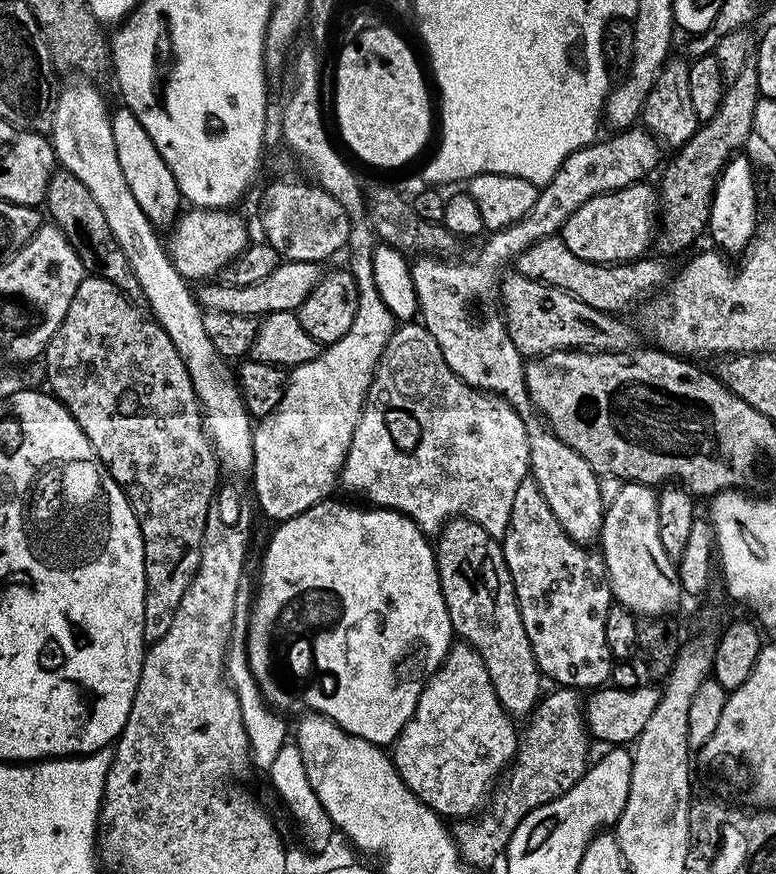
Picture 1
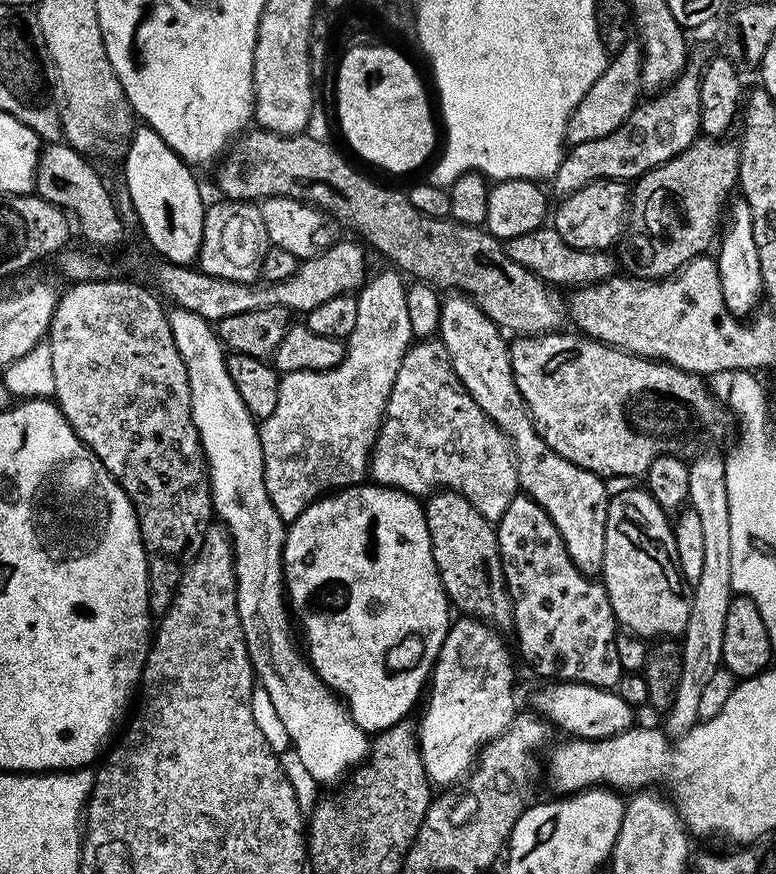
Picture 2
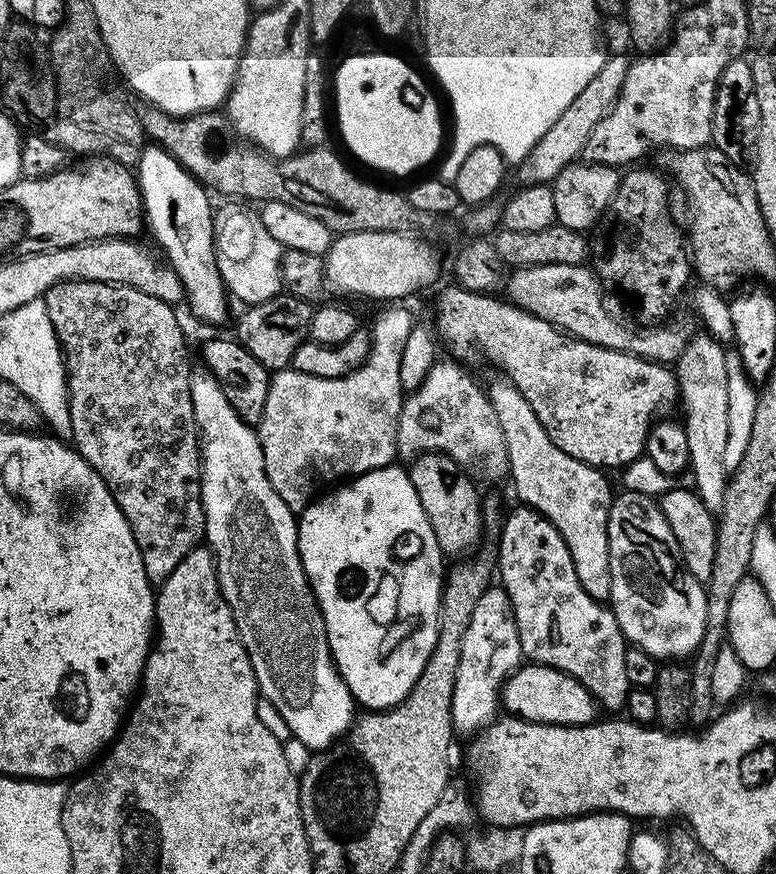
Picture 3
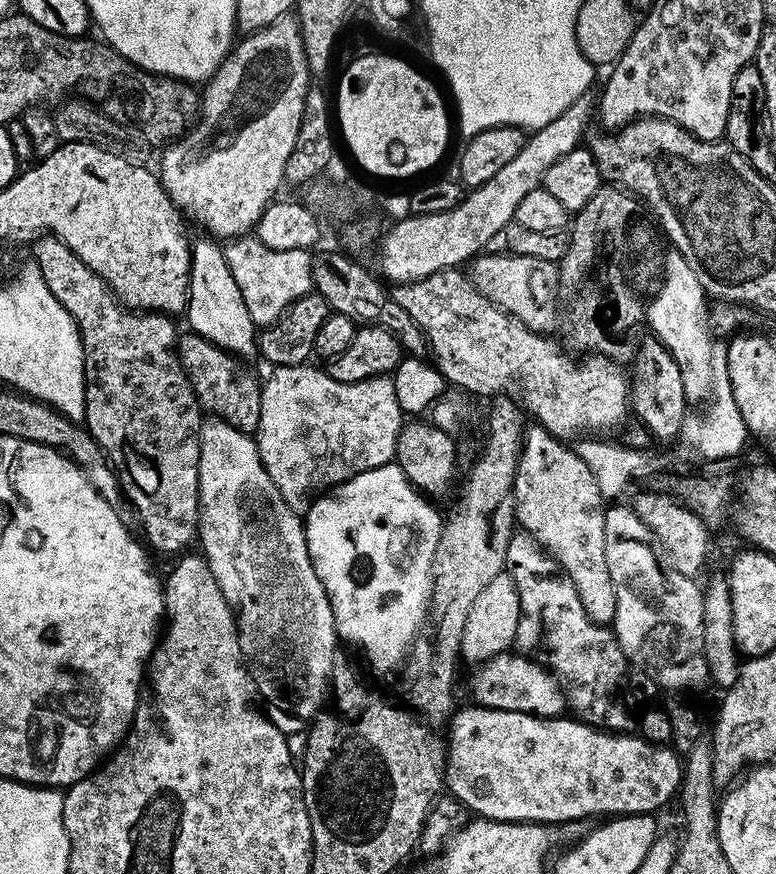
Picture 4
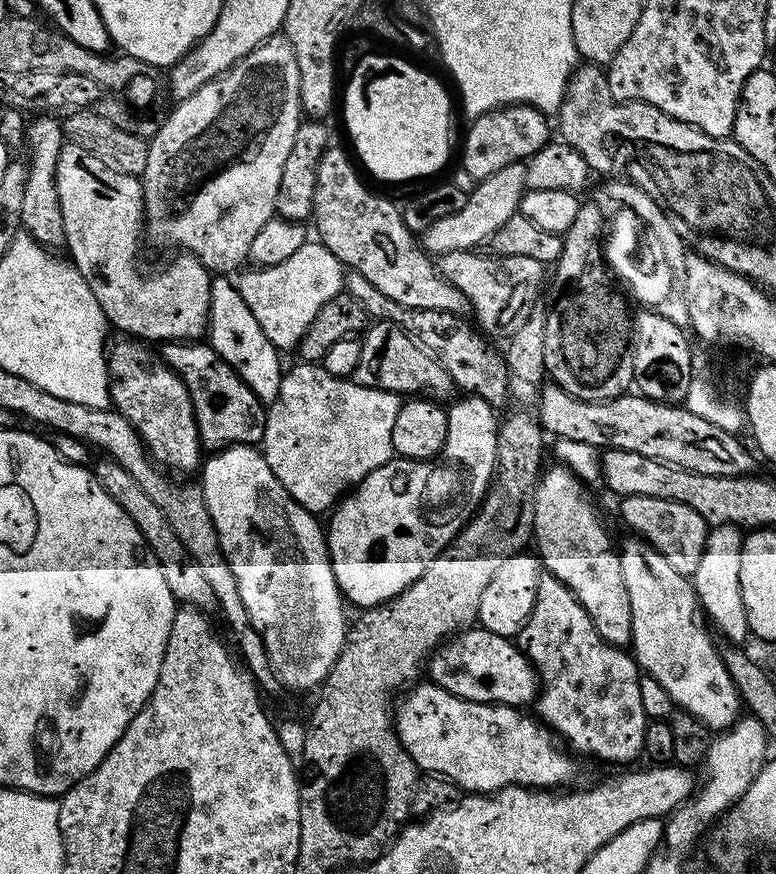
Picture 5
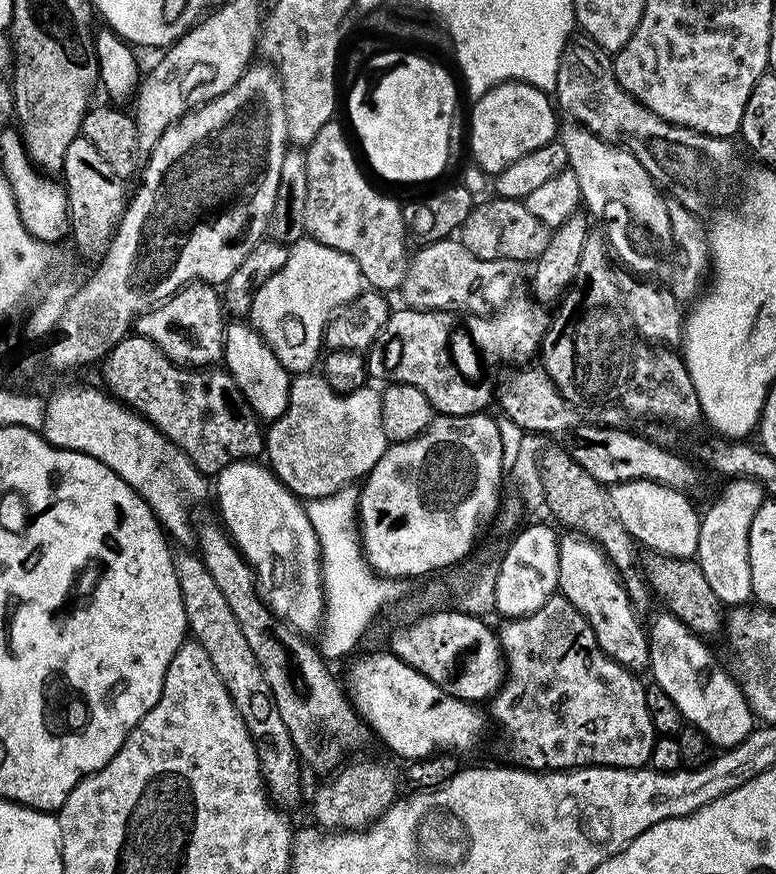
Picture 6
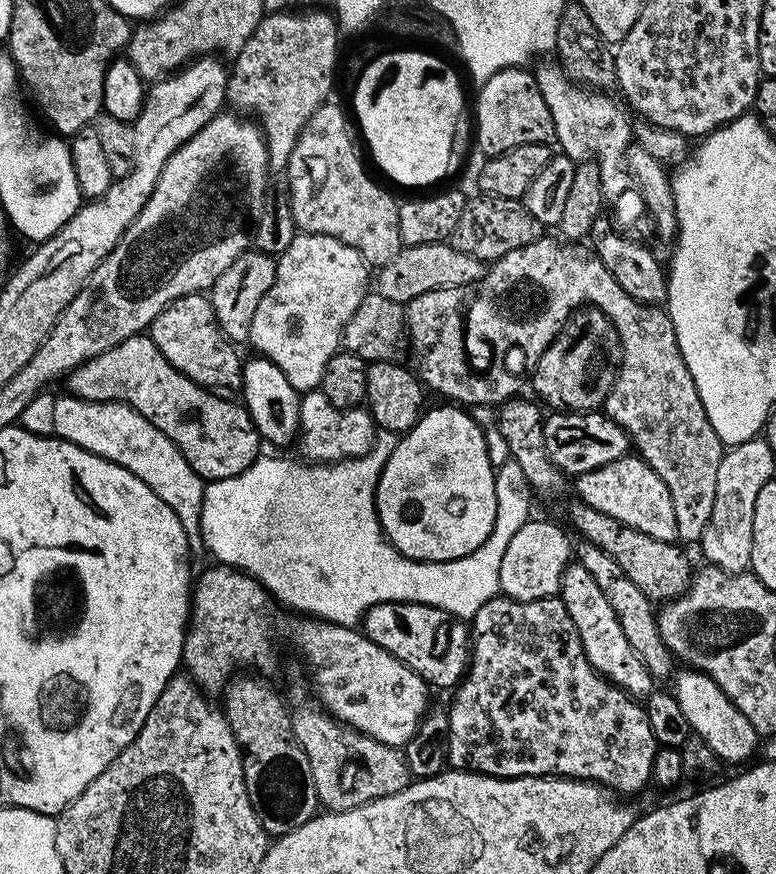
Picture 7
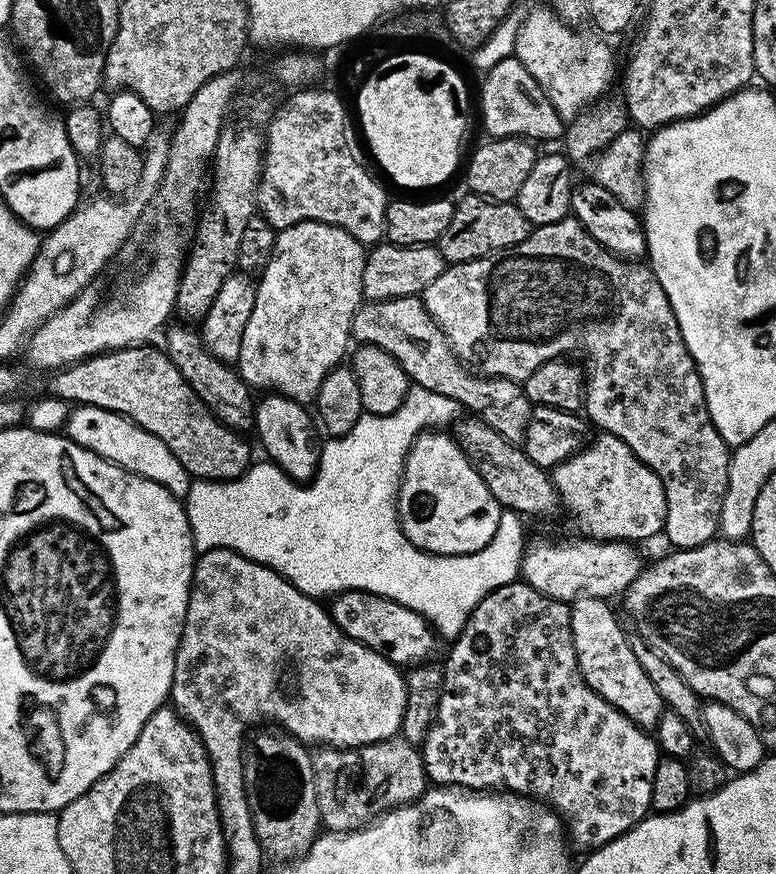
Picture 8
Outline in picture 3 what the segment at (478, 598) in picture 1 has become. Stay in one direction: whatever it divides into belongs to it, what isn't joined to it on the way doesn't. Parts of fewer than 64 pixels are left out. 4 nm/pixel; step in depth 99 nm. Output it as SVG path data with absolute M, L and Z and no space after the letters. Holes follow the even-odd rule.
M423 452L411 461L407 473L414 490L418 490L418 502L422 502L422 510L426 510L430 530L434 530L441 552L448 558L471 553L471 548L480 540L480 531L486 528L481 512L482 496L476 493L477 485L472 477L445 452Z

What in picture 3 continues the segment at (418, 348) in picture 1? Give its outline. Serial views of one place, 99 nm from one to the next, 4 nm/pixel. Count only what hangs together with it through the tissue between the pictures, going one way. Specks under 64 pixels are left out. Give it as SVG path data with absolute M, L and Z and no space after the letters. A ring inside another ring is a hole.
M452 358L437 359L431 365L426 378L412 392L404 397L404 405L398 418L396 431L396 451L399 459L411 462L423 452L445 452L462 471L467 472L473 481L500 480L509 475L506 442L502 434L502 426L498 426L498 414L494 414L494 406L490 406L487 391L479 388Z

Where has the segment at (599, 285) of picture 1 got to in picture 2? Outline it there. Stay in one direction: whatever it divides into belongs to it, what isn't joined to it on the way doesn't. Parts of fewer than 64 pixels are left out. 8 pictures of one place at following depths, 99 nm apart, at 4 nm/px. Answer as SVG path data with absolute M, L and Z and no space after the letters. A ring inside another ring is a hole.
M551 226L530 230L530 234L518 234L518 238L510 238L504 244L504 249L510 258L514 258L514 262L518 262L518 266L530 270L545 284L559 286L561 289L575 290L585 288L587 284L601 284L618 272L618 260L611 251L591 252L566 246L566 242L562 242L562 238Z

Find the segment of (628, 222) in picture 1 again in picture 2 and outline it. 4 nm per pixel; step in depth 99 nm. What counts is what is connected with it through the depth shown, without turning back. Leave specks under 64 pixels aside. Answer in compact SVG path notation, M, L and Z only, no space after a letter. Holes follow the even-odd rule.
M595 180L582 186L582 190L574 190L574 194L563 197L559 203L551 213L550 224L562 242L578 250L602 252L611 249L624 234L630 211L630 188L618 180Z

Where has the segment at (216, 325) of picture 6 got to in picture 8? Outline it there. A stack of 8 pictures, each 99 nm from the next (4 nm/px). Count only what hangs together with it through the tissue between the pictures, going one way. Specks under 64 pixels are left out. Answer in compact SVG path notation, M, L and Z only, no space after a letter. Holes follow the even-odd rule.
M173 323L163 336L165 344L163 347L168 357L174 362L182 378L186 378L194 394L198 394L200 401L207 404L208 409L233 432L251 433L254 428L254 392L241 378L239 371L233 365L214 358L214 354L210 354L210 350L204 345L199 331L187 323Z

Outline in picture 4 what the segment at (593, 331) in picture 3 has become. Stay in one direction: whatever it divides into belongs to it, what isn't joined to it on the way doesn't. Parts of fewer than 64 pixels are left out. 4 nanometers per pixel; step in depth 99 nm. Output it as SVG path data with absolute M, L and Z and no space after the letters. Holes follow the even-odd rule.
M502 252L480 254L471 261L470 279L472 285L490 302L494 302L509 316L518 318L531 332L551 333L558 320L560 298L560 270L551 260L522 258Z

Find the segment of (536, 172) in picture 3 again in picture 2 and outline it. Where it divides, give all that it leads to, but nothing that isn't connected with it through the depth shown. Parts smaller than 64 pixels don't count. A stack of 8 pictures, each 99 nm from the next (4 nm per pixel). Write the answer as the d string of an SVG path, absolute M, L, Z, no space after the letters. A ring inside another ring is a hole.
M633 42L609 59L602 74L594 82L594 86L586 90L582 102L578 102L574 114L570 114L566 137L569 145L594 142L594 138L606 138L606 134L614 134L618 126L627 122L632 111L636 109L636 105L642 100L640 79L642 78L643 53L639 43Z

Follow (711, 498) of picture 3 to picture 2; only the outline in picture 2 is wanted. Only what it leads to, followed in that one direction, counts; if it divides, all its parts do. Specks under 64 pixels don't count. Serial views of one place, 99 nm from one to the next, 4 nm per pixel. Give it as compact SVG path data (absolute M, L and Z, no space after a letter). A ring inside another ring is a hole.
M700 454L689 463L690 511L698 514L704 532L704 565L698 582L691 585L692 605L690 618L682 633L682 678L674 702L666 710L663 727L673 737L684 733L700 720L698 701L702 699L710 677L722 666L722 638L726 630L726 610L734 595L730 582L730 502L726 502L725 457ZM668 728L669 729L668 729ZM672 731L672 732L671 732Z

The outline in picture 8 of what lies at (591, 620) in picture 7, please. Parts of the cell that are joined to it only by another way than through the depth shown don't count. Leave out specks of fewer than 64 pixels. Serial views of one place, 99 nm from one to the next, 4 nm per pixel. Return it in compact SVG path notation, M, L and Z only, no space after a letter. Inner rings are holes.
M589 599L587 604L588 608L572 608L572 637L582 678L590 686L590 690L594 690L622 714L626 714L626 718L634 721L639 728L655 729L666 705L658 690L654 690L654 682L646 678L646 670L638 666L629 633L624 633L623 626L616 621L608 600Z

